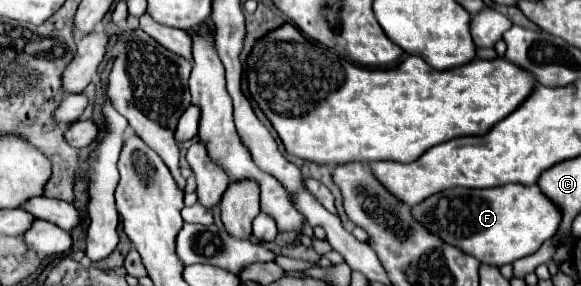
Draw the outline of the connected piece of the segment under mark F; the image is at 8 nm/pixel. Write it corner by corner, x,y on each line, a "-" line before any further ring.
505,185
493,189
453,187
427,197
411,209
411,215
441,241
475,257
479,263
501,267
535,253
559,227
559,209
537,185

